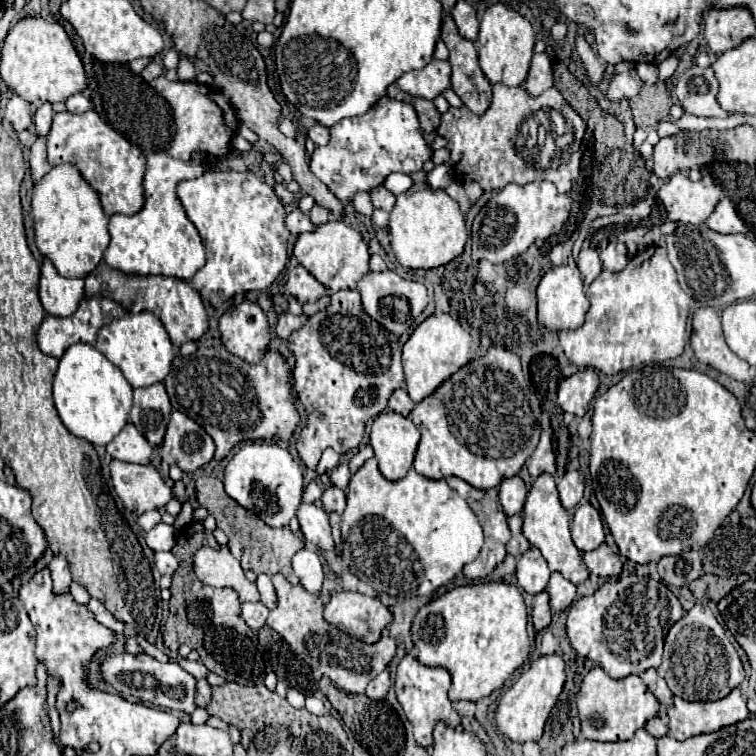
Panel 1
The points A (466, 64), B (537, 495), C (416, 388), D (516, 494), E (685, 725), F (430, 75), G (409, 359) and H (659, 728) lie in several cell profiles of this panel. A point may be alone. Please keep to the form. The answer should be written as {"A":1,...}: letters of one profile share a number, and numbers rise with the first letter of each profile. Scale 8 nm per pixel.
{"A":1,"B":2,"C":3,"D":4,"E":5,"F":6,"G":3,"H":7}

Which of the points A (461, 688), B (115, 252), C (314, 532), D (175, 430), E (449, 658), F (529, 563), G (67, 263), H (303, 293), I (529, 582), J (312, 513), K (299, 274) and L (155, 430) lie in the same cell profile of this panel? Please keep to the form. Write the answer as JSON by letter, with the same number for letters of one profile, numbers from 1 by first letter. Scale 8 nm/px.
{"A":1,"B":2,"C":3,"D":4,"E":1,"F":5,"G":6,"H":7,"I":5,"J":3,"K":7,"L":8}

